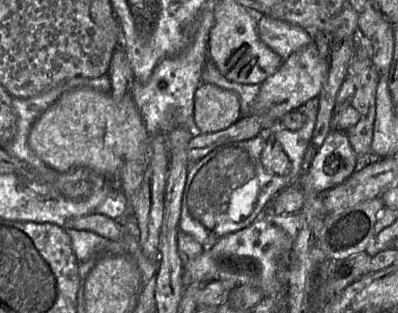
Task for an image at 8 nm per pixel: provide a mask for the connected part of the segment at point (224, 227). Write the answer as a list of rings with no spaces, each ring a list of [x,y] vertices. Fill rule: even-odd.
[[[316,97],[299,109],[305,116],[305,123],[299,130],[292,131],[283,126],[273,129],[275,138],[291,163],[291,169],[285,175],[270,174],[262,164],[266,134],[222,144],[189,165],[181,204],[180,230],[195,238],[203,249],[209,249],[221,237],[250,226],[276,195],[293,184],[302,173],[302,163],[314,132],[318,108],[319,98]]]

